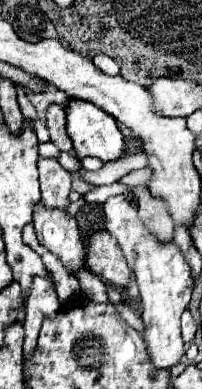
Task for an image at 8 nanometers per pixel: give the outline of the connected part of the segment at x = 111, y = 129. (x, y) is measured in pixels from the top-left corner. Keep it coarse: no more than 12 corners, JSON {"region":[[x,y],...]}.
{"region":[[69,99],[77,159],[123,157],[123,135],[101,107]]}

